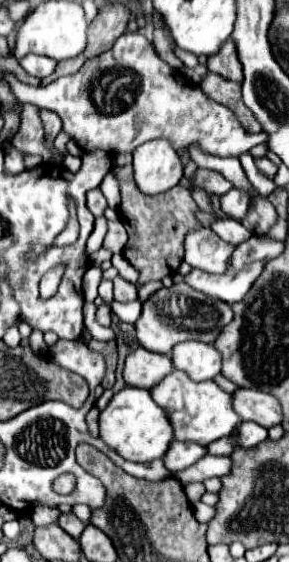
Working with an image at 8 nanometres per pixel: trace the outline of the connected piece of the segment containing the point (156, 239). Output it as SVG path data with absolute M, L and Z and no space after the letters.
M133 165L117 167L117 179L121 183L121 223L129 233L129 241L123 249L123 257L139 271L137 285L149 281L161 281L167 275L173 275L183 261L183 241L185 235L199 229L197 203L191 197L191 191L183 185L177 185L159 195L145 195L139 191L133 179Z

